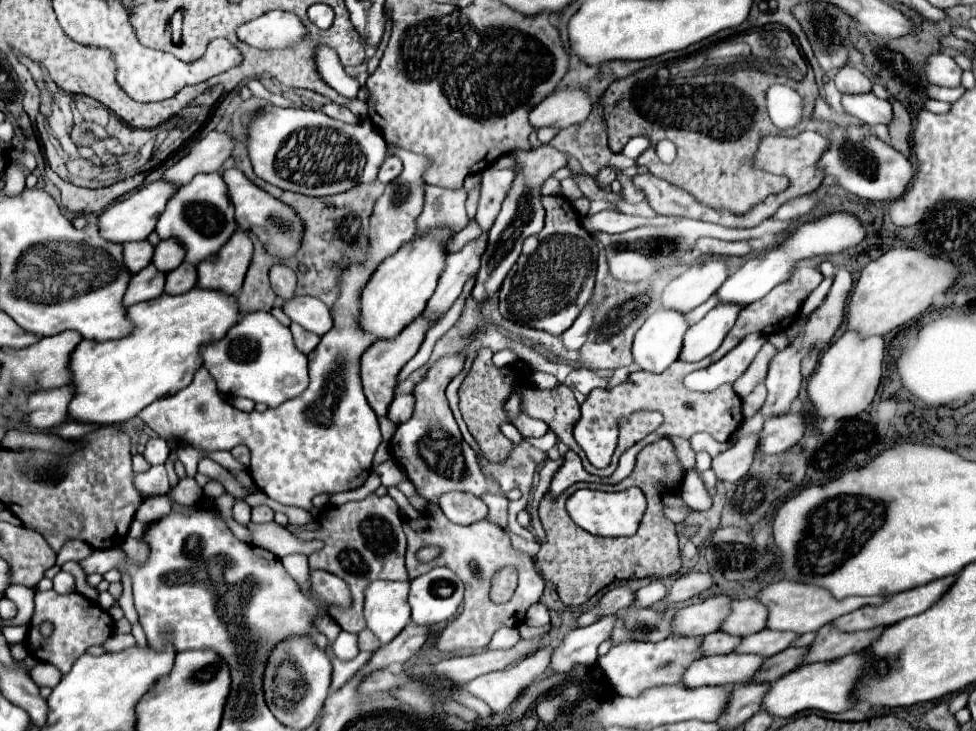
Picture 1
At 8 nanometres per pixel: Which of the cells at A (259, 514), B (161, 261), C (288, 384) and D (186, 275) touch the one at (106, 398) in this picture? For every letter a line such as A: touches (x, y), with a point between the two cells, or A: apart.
A: apart
B: apart
C: touches (216, 339)
D: touches (179, 293)

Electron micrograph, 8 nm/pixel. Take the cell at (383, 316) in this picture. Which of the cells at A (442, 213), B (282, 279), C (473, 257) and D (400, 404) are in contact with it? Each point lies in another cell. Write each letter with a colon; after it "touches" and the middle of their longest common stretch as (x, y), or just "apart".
A: touches (433, 229)
B: apart
C: touches (436, 284)
D: apart

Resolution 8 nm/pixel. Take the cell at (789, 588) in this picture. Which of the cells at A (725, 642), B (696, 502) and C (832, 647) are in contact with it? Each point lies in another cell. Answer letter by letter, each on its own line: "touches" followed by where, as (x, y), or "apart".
A: apart
B: apart
C: touches (823, 625)

